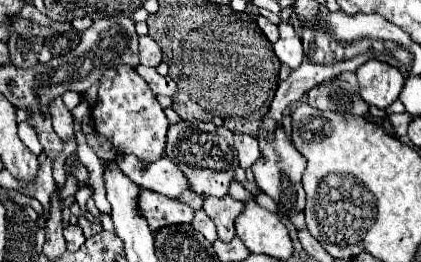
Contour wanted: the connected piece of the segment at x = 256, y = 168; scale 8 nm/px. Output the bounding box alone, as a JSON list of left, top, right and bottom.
[252,114,306,216]

